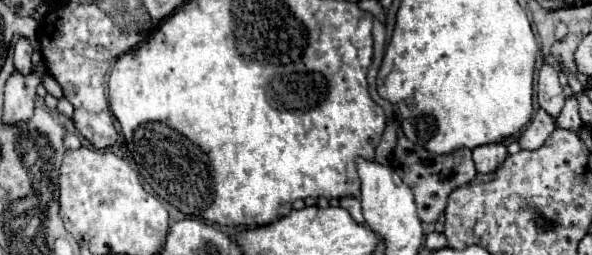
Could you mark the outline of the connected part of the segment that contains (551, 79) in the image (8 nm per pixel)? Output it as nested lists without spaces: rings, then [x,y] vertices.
[[[544,64],[538,72],[538,104],[552,116],[558,118],[564,106],[564,90],[558,82],[558,72],[552,64]]]

